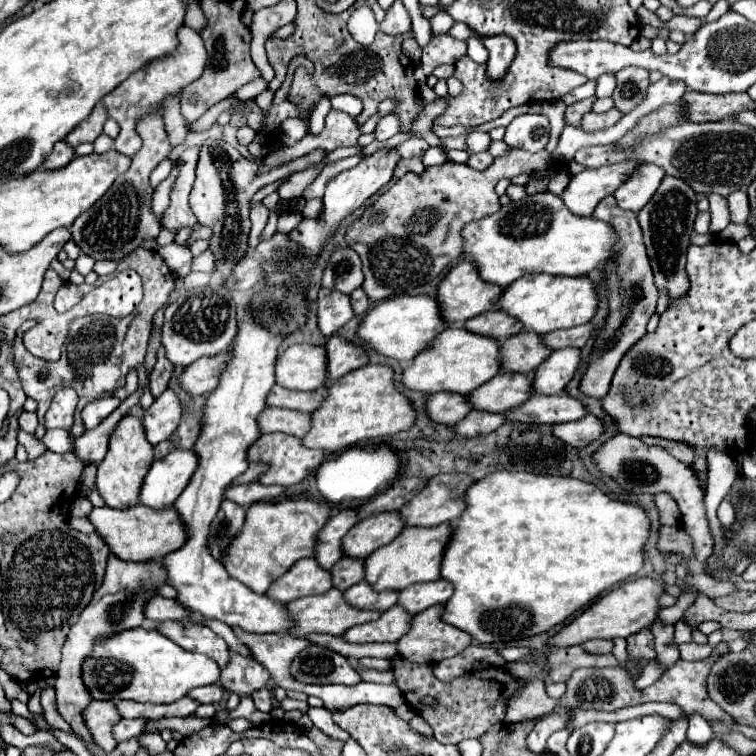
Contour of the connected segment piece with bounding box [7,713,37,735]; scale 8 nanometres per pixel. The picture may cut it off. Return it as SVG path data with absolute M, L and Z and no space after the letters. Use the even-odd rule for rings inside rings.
M9 713L7 719L9 719L9 721L11 721L11 723L13 723L13 725L15 725L15 727L25 735L31 735L37 731L28 720L19 717L19 715L15 715L15 713Z

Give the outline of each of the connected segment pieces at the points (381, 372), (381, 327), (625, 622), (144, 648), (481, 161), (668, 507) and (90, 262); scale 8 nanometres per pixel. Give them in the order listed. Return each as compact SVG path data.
M365 365L329 387L327 401L313 411L313 427L303 437L305 447L323 449L327 453L341 453L363 439L395 435L413 427L417 411L413 403L397 391L395 373L389 365Z
M405 293L381 301L371 313L367 313L359 327L359 337L367 341L375 351L387 357L395 357L401 363L409 363L413 361L413 355L429 349L433 345L433 339L447 327L449 323L445 323L445 317L441 315L441 305L435 297Z
M641 577L629 583L623 583L615 589L611 589L607 595L597 599L589 609L585 609L581 615L577 615L569 625L565 625L553 639L547 643L555 647L567 647L567 645L579 645L589 639L615 639L615 637L629 637L643 627L651 627L657 619L661 605L659 599L665 593L665 583L661 579Z
M137 627L101 639L83 663L83 681L93 699L173 703L195 687L219 683L219 667L207 655L185 651L155 629Z
M477 153L477 155L469 157L469 165L473 169L487 169L491 165L491 161L493 161L493 157L489 153Z
M660 493L655 496L654 500L660 515L661 524L668 526L677 525L681 519L681 514L672 496L668 493Z
M79 255L79 259L75 261L75 267L73 267L73 271L79 271L83 277L87 275L87 273L91 273L91 269L93 269L93 265L95 265L95 259L91 259L91 257L87 257L87 255Z

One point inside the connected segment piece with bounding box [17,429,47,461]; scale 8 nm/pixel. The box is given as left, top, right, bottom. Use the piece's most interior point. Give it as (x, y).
(34, 447)

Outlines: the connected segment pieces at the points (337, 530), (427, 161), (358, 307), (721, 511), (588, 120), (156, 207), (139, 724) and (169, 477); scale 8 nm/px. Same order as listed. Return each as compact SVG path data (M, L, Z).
M339 509L325 523L325 527L321 529L319 539L317 539L317 555L315 555L315 559L319 561L321 567L329 569L329 567L333 567L333 563L337 563L339 559L343 559L341 539L345 537L345 533L357 521L359 521L359 515L357 515L355 509Z
M431 147L431 149L425 153L425 157L423 157L423 165L425 165L425 167L439 165L439 163L445 163L445 161L447 161L447 157L445 157L437 147Z
M361 287L351 293L351 305L353 305L355 315L365 315L365 313L367 313L367 309L369 309L369 299L367 299L367 295L363 293Z
M725 499L721 501L719 509L717 509L717 515L719 515L719 521L723 527L729 527L735 519L735 511L733 511L733 505L731 503L725 503Z
M611 109L611 111L607 111L607 113L603 113L603 115L597 115L597 113L591 111L591 113L583 115L583 119L581 119L581 129L583 129L583 131L601 131L601 129L605 129L605 127L615 125L621 117L623 117L623 115L621 115L617 109Z
M175 161L175 167L173 167L173 173L165 179L165 181L161 181L159 185L157 185L157 189L155 189L155 193L153 193L153 203L151 203L151 207L153 207L153 213L157 215L157 217L161 217L163 215L163 211L167 209L167 205L169 205L169 193L171 193L171 185L175 183L175 179L177 179L177 161Z
M121 719L115 727L113 727L113 735L117 741L125 741L125 739L131 739L131 737L137 737L143 733L147 725L147 719Z
M193 449L171 451L163 459L155 461L145 475L141 487L141 503L153 509L173 505L181 491L187 487L195 469L197 455L193 455Z

